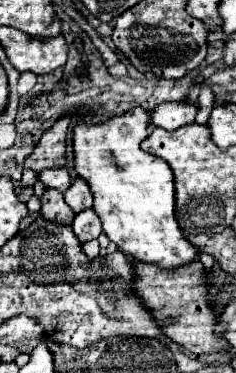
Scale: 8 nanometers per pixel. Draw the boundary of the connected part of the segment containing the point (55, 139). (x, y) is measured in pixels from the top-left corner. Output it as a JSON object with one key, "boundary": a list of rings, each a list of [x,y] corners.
{"boundary":[[[58,119],[40,139],[32,155],[24,161],[26,169],[32,169],[34,173],[42,173],[42,169],[60,169],[64,167],[64,141],[66,141],[66,129],[70,119]]]}

